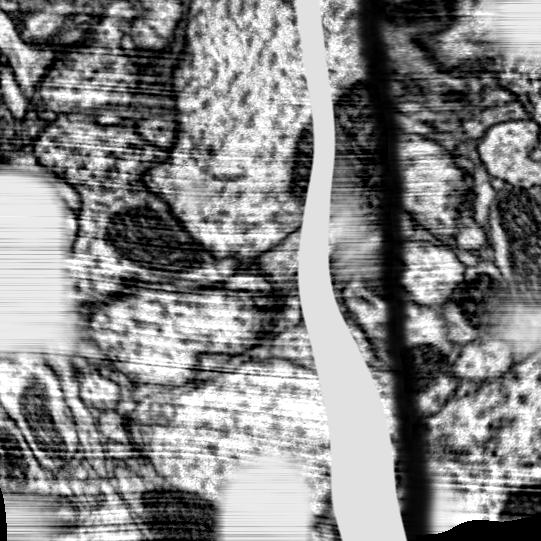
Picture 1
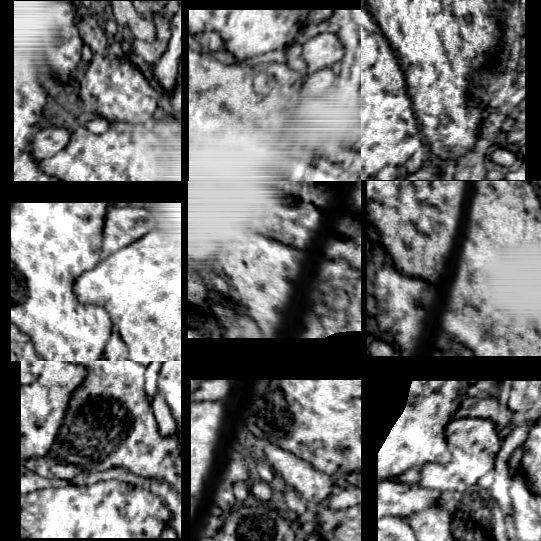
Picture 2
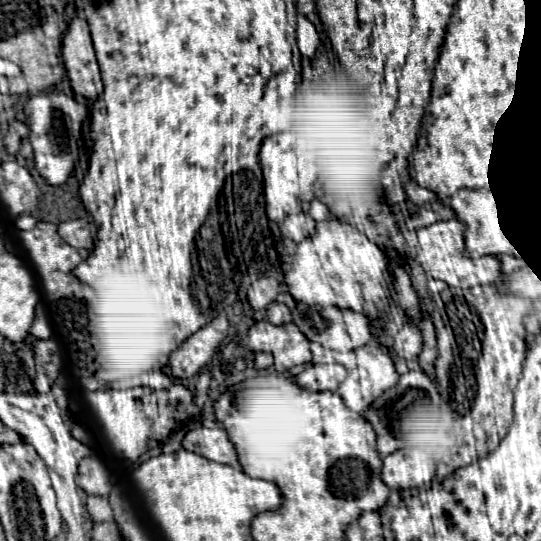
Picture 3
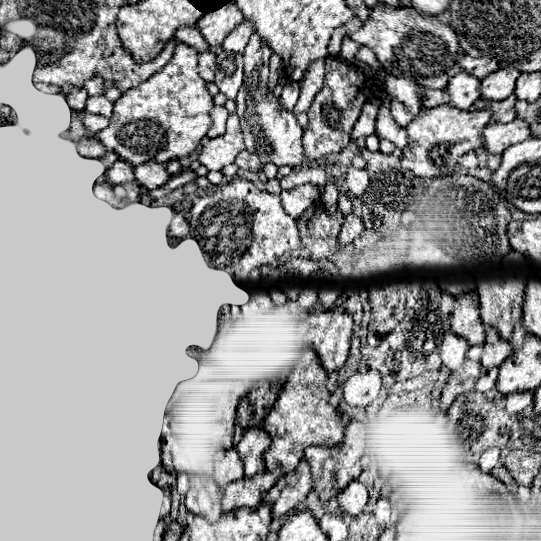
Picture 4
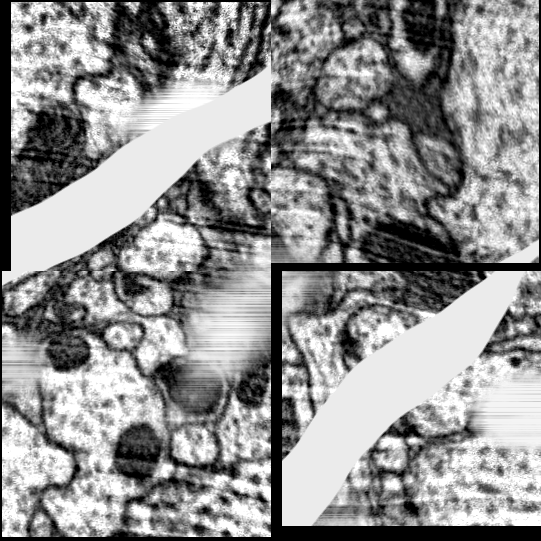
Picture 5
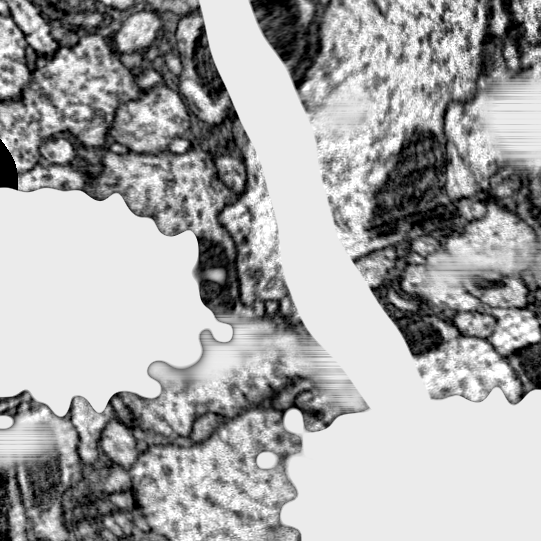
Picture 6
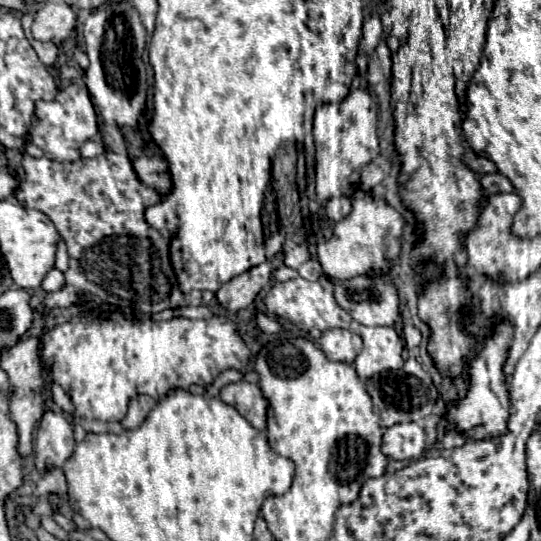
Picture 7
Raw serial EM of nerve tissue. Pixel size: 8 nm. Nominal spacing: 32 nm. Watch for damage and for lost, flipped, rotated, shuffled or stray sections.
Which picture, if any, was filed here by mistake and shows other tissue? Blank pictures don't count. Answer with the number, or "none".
4

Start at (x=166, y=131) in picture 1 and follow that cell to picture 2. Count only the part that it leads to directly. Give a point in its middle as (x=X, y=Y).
(x=46, y=143)

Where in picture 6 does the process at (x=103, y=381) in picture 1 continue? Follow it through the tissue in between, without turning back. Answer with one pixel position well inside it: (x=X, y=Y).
(x=119, y=443)

